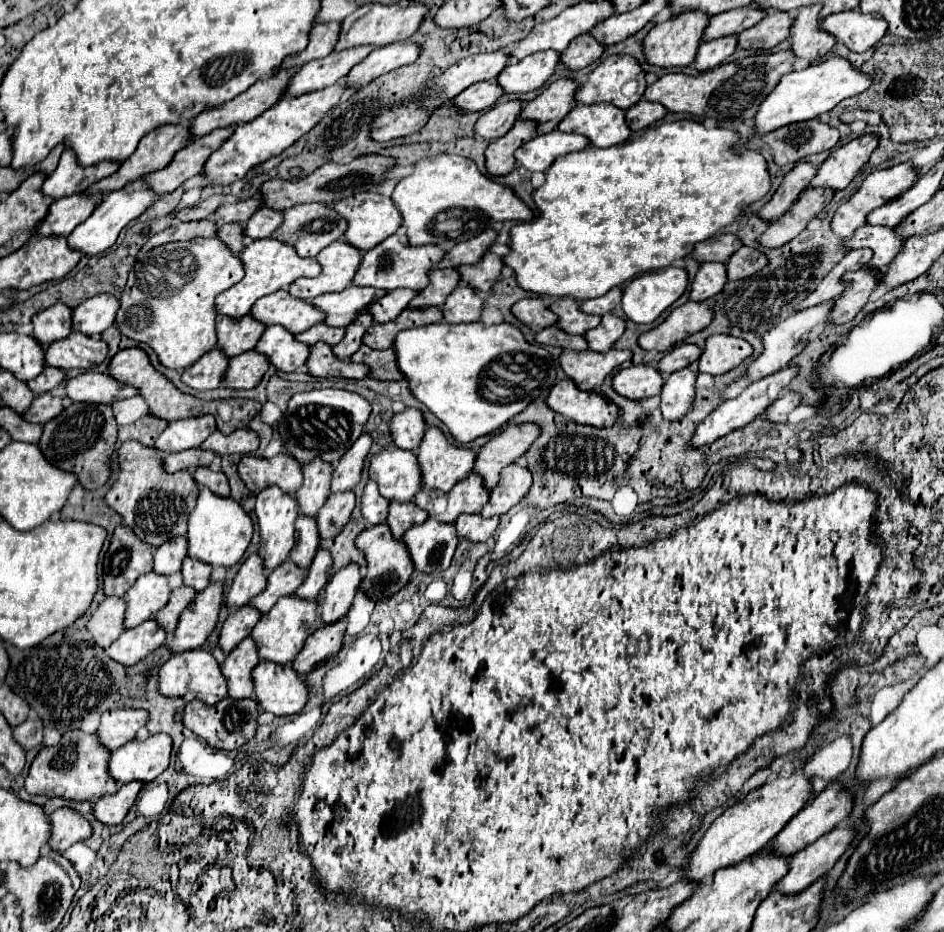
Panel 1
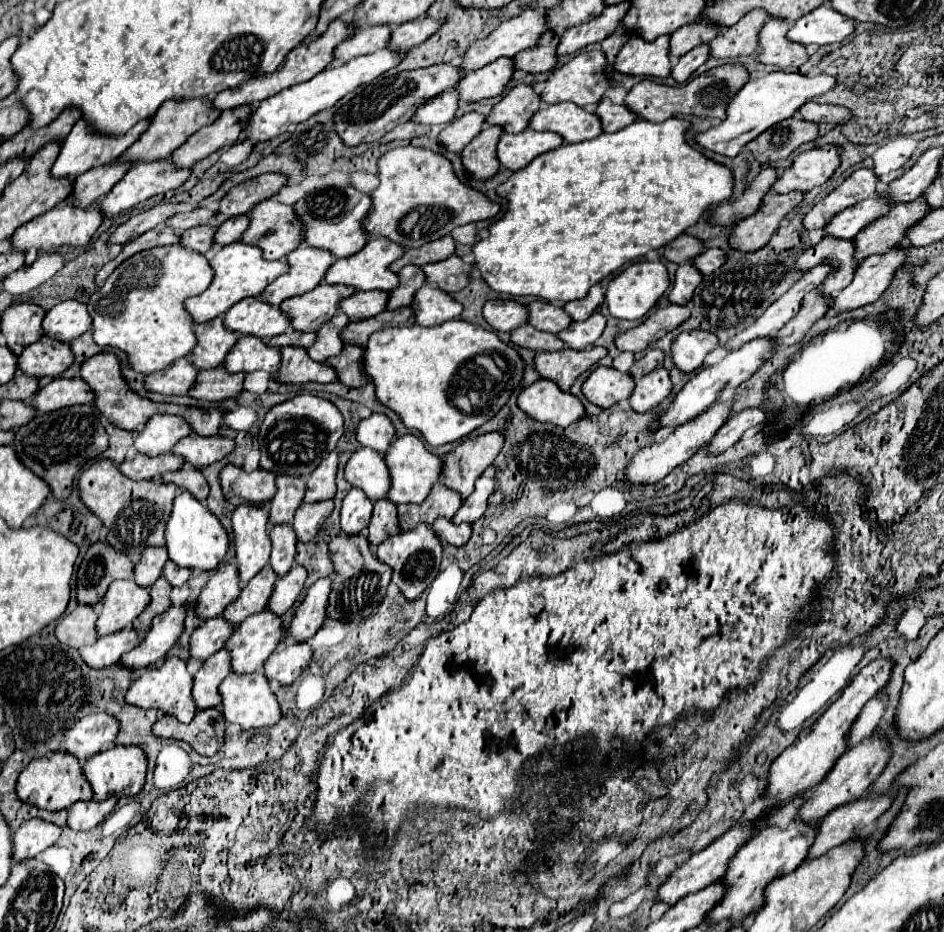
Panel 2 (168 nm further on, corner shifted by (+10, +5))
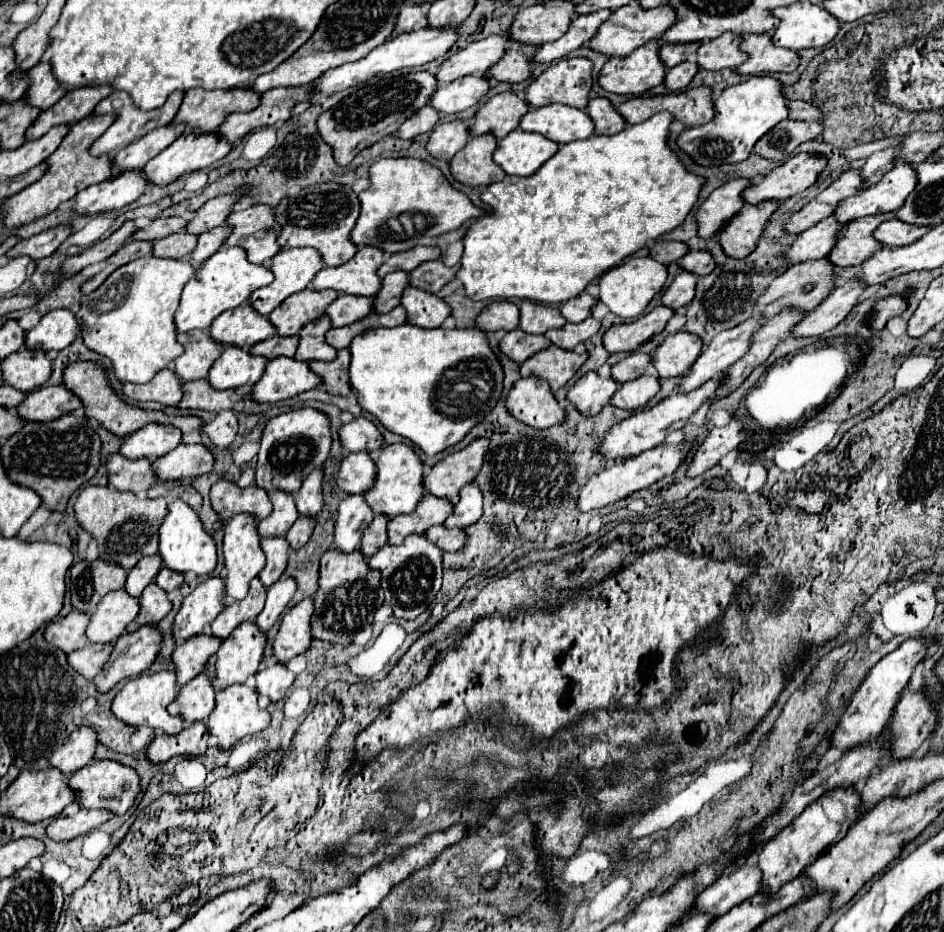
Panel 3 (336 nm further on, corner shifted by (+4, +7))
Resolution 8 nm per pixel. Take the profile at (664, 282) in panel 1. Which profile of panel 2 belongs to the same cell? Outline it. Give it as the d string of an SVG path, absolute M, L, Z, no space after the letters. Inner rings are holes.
M636 262L630 264L626 270L622 270L616 278L610 280L608 288L606 288L606 302L608 302L608 310L614 318L622 318L622 320L638 320L642 318L656 302L658 298L666 292L670 284L668 278L668 270L664 266L664 262Z

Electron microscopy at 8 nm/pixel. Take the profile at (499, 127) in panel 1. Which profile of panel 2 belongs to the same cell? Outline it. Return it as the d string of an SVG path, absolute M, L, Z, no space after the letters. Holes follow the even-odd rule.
M468 112L462 118L452 120L442 132L440 132L440 142L450 150L450 152L460 152L464 150L466 144L470 144L484 128L486 116L480 112Z

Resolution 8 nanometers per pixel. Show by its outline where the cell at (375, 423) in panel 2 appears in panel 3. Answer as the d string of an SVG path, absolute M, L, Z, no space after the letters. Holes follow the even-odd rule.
M354 418L350 424L340 428L340 442L350 452L370 452L382 448L382 436L376 426L366 418Z

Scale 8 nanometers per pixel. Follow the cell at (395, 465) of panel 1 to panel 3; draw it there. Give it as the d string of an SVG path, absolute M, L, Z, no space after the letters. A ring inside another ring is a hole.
M352 452L342 458L336 486L348 494L364 494L374 482L374 462L366 452Z

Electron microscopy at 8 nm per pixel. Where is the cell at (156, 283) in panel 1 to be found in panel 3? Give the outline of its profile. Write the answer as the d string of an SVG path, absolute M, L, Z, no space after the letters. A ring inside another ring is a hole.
M146 256L126 266L120 266L104 280L104 284L98 290L82 298L80 310L76 312L76 318L82 326L82 340L90 350L112 360L112 370L120 382L144 384L152 380L156 372L166 368L174 358L178 358L178 354L182 354L182 346L176 342L174 312L178 308L182 288L194 276L194 270L196 268L184 260Z

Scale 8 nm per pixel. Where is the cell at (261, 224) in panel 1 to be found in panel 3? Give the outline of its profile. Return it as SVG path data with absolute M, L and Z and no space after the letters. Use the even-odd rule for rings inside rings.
M220 226L220 228L214 228L214 230L208 230L208 232L200 234L196 248L190 252L190 260L194 264L202 264L206 258L210 258L222 246L228 232L230 232L228 228Z

